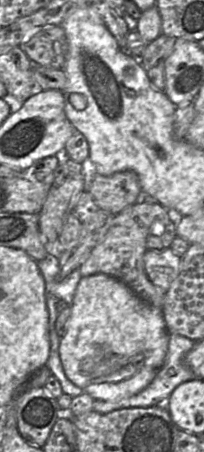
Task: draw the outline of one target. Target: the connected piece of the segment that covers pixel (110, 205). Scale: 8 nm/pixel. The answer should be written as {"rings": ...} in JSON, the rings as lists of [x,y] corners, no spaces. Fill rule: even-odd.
{"rings":[[[131,170],[109,176],[96,174],[88,191],[101,210],[113,215],[134,204],[143,195],[138,175]]]}

